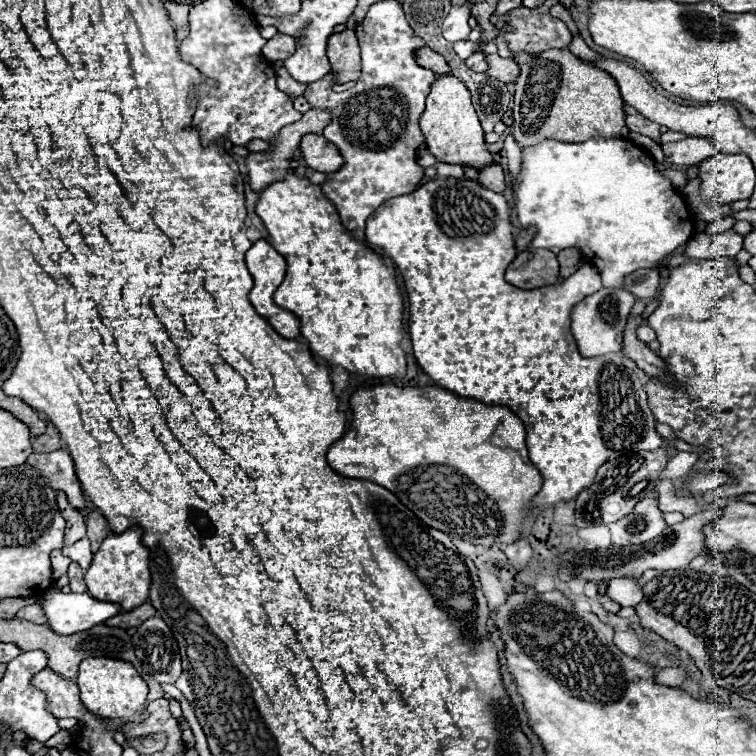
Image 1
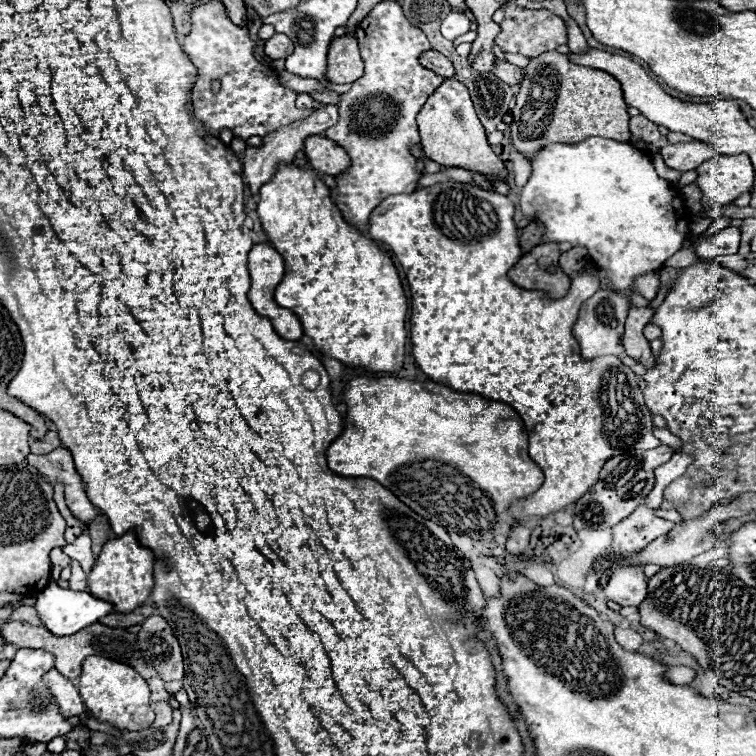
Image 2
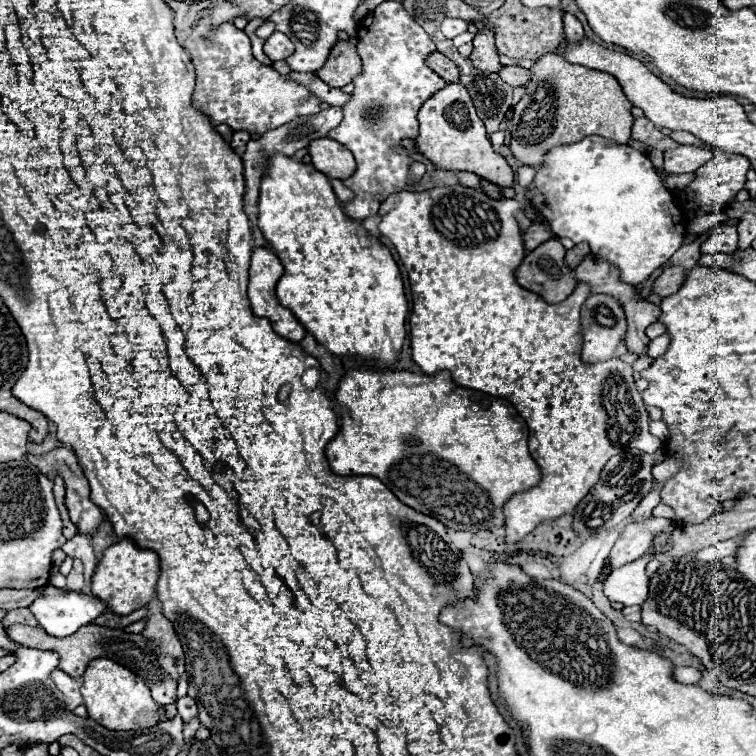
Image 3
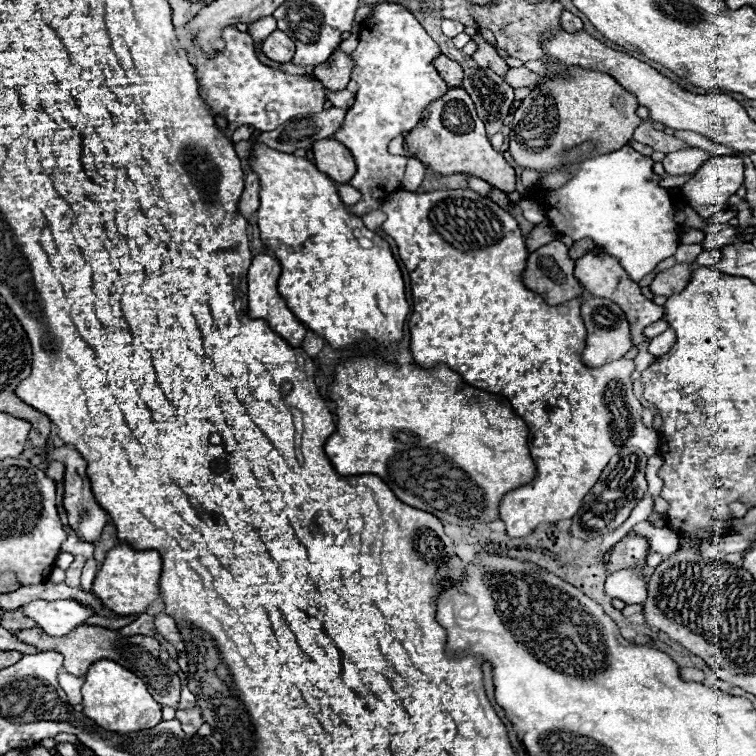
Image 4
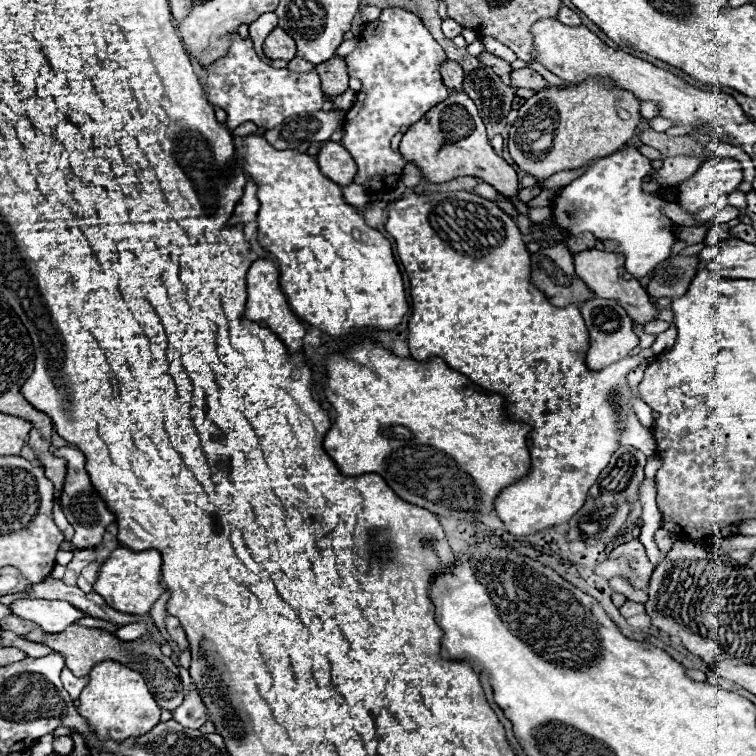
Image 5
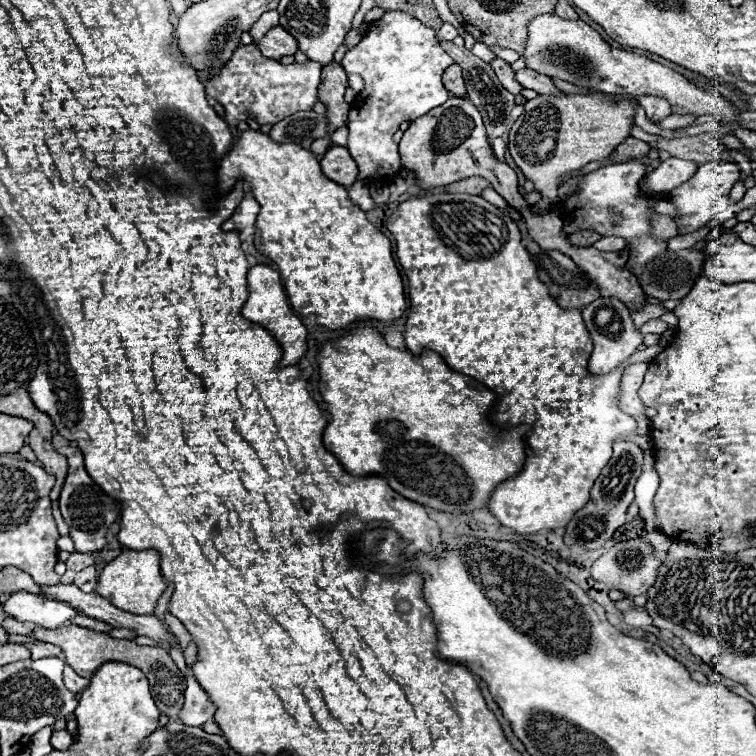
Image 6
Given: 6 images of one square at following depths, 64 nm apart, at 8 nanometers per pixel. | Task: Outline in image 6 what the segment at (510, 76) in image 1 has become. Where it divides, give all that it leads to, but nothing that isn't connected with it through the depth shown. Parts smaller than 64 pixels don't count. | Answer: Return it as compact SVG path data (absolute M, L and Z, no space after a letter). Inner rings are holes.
M522 68L516 72L516 80L524 86L524 88L530 88L530 90L536 90L538 94L562 94L562 90L556 88L556 84L552 82L550 76L544 76L544 74L538 74L534 70L528 70L528 68Z

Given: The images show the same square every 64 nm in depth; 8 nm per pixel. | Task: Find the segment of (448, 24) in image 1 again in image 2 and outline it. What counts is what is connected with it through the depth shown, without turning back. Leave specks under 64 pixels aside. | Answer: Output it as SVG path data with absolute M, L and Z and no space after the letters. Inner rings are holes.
M450 12L442 20L442 36L448 40L454 40L454 38L466 34L468 30L470 30L470 20L468 20L468 16L464 16L460 12Z

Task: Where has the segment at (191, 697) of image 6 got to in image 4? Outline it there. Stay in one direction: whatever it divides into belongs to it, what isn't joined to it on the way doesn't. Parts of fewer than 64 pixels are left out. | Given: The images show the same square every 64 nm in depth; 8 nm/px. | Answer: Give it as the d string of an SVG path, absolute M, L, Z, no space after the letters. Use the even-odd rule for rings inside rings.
M198 706L188 708L188 710L176 710L176 718L180 720L182 730L184 730L186 734L196 734L196 730L204 724L202 712L200 712Z

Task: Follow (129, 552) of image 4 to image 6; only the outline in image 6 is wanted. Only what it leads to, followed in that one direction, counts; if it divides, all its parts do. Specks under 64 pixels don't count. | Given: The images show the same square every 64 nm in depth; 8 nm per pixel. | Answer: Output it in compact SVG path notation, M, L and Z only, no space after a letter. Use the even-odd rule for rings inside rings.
M124 550L118 558L106 564L96 586L96 592L100 596L110 600L116 608L128 610L130 614L154 614L156 604L164 594L164 590L166 590L166 580L162 578L160 558L154 550L144 550L144 552Z

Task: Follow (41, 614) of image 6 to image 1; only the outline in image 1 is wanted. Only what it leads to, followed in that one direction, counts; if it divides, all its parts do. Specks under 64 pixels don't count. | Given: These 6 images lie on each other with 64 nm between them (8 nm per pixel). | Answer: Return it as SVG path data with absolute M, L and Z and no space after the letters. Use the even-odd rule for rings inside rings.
M60 588L46 590L40 604L46 614L48 626L60 636L90 630L92 626L102 624L120 612L120 606L112 602L96 600L86 592L64 594Z

